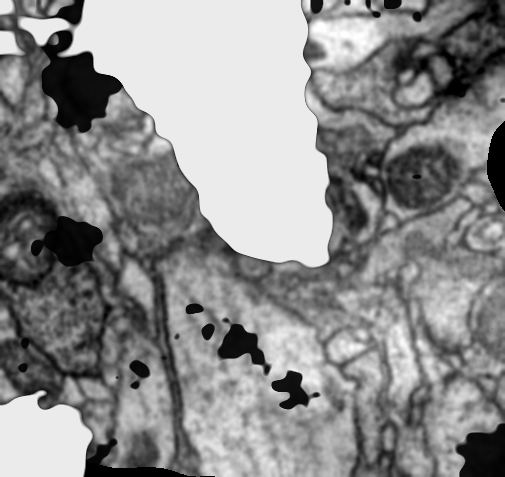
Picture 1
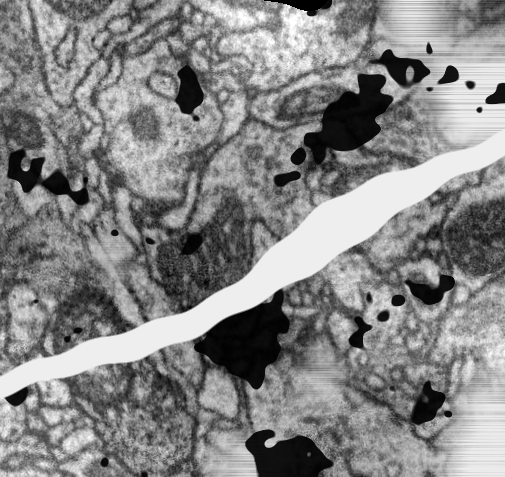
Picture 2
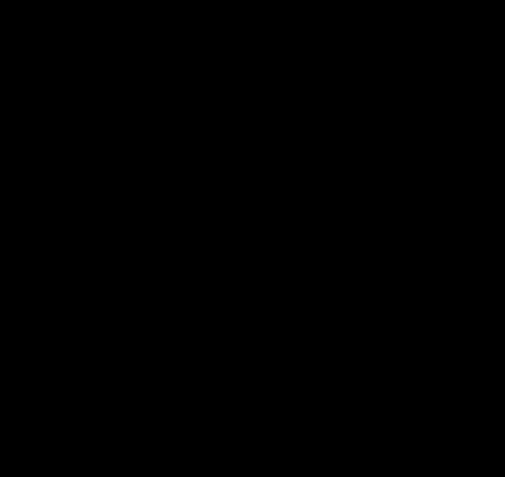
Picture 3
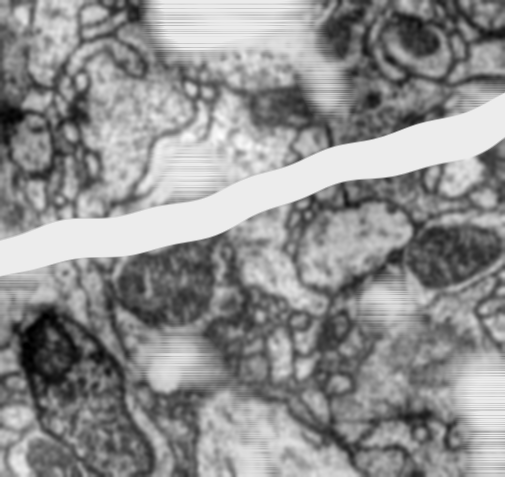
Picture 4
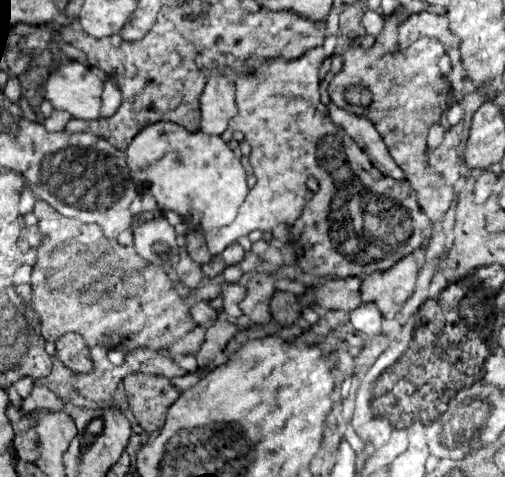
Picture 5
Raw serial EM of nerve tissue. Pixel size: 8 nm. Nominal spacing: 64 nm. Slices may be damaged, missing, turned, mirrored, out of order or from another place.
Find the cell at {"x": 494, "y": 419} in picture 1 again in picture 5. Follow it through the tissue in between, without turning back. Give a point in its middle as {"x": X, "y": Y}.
{"x": 55, "y": 432}

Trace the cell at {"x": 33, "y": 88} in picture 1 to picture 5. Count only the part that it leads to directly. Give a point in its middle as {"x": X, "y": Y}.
{"x": 487, "y": 179}

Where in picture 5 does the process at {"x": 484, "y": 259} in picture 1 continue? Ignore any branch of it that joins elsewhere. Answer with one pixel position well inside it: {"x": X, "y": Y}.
{"x": 107, "y": 293}

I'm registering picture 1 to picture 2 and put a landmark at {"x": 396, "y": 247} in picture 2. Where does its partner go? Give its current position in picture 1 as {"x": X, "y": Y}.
{"x": 334, "y": 166}

